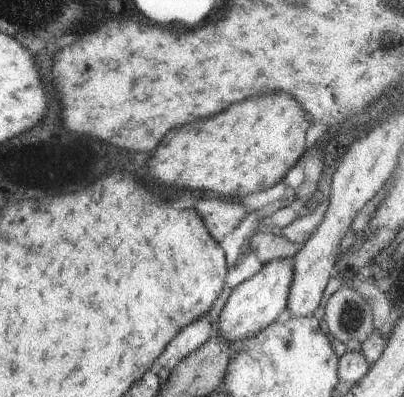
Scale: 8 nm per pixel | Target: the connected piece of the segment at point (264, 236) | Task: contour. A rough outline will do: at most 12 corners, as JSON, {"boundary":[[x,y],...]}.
{"boundary":[[261,230],[250,251],[268,263],[291,260],[304,243]]}

